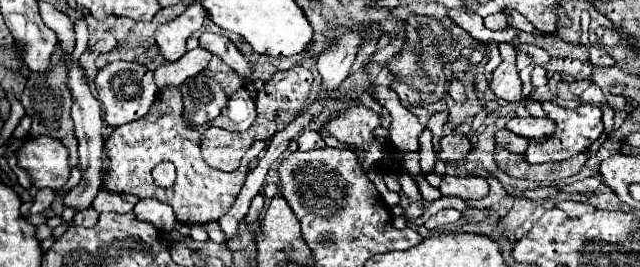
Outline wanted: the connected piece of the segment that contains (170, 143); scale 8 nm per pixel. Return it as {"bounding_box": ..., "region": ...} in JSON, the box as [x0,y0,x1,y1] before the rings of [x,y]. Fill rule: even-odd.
{"bounding_box":[103,87,266,225],"region":[[[163,87],[145,117],[113,129],[111,137],[105,141],[109,167],[103,177],[103,189],[117,195],[135,195],[139,199],[153,197],[161,203],[171,205],[179,223],[205,225],[211,221],[219,221],[231,209],[245,183],[245,175],[248,172],[246,165],[259,156],[266,144],[263,141],[256,141],[243,156],[243,164],[233,173],[209,169],[209,165],[201,161],[199,129],[183,121],[181,99],[183,97],[179,93],[179,87]],[[161,161],[171,161],[177,167],[177,179],[167,189],[157,187],[151,177],[153,167]]]}

